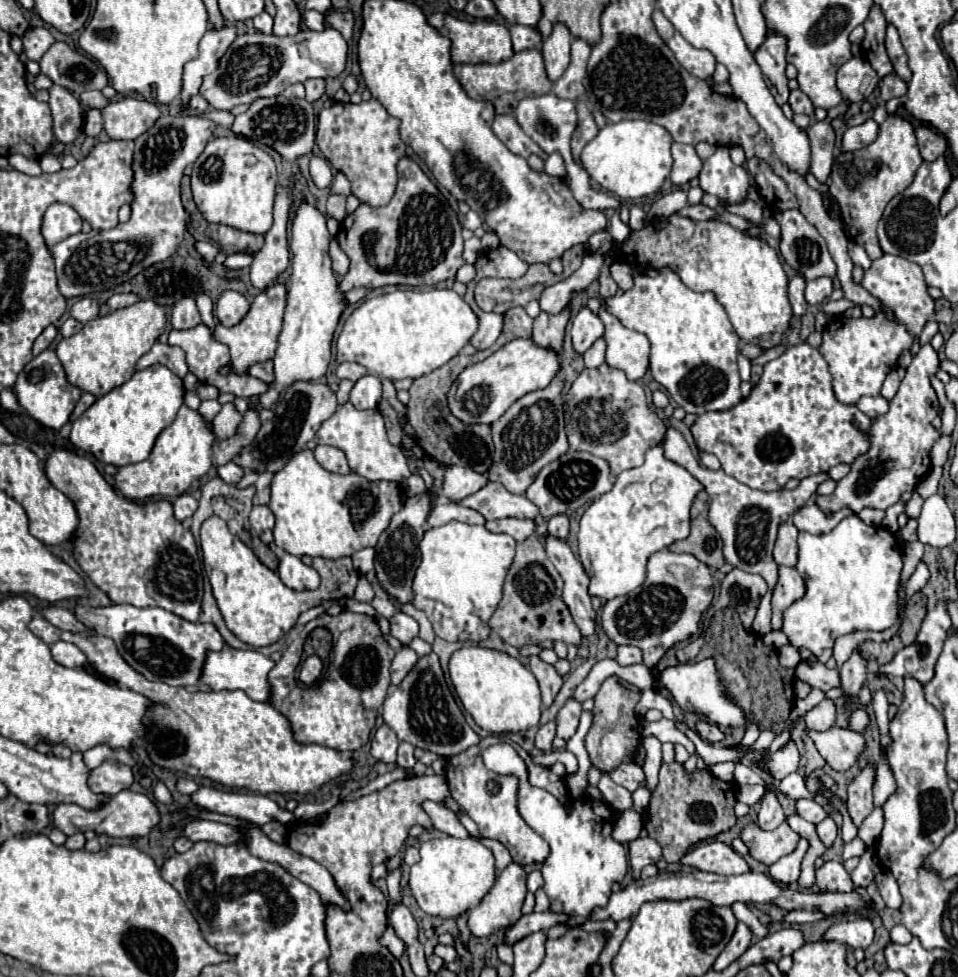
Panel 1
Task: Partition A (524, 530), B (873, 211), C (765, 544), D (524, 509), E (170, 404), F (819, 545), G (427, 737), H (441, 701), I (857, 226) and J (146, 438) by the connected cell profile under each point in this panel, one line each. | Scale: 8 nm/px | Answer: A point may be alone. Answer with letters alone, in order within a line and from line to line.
A
B I
C
D
E J
F
G H

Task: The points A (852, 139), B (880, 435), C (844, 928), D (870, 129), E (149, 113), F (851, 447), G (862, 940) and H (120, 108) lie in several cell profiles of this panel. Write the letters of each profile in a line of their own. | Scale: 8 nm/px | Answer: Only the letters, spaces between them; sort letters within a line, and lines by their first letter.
A D
B
C G
E H
F

